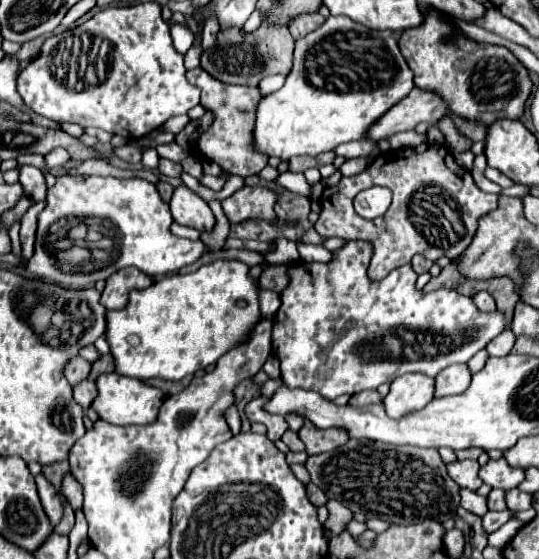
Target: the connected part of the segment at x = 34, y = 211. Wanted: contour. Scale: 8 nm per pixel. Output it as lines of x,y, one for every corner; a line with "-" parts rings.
36,202
24,216
20,226
20,242
22,242
22,258
28,260
34,252
34,234
36,234
36,216
44,210
46,202

